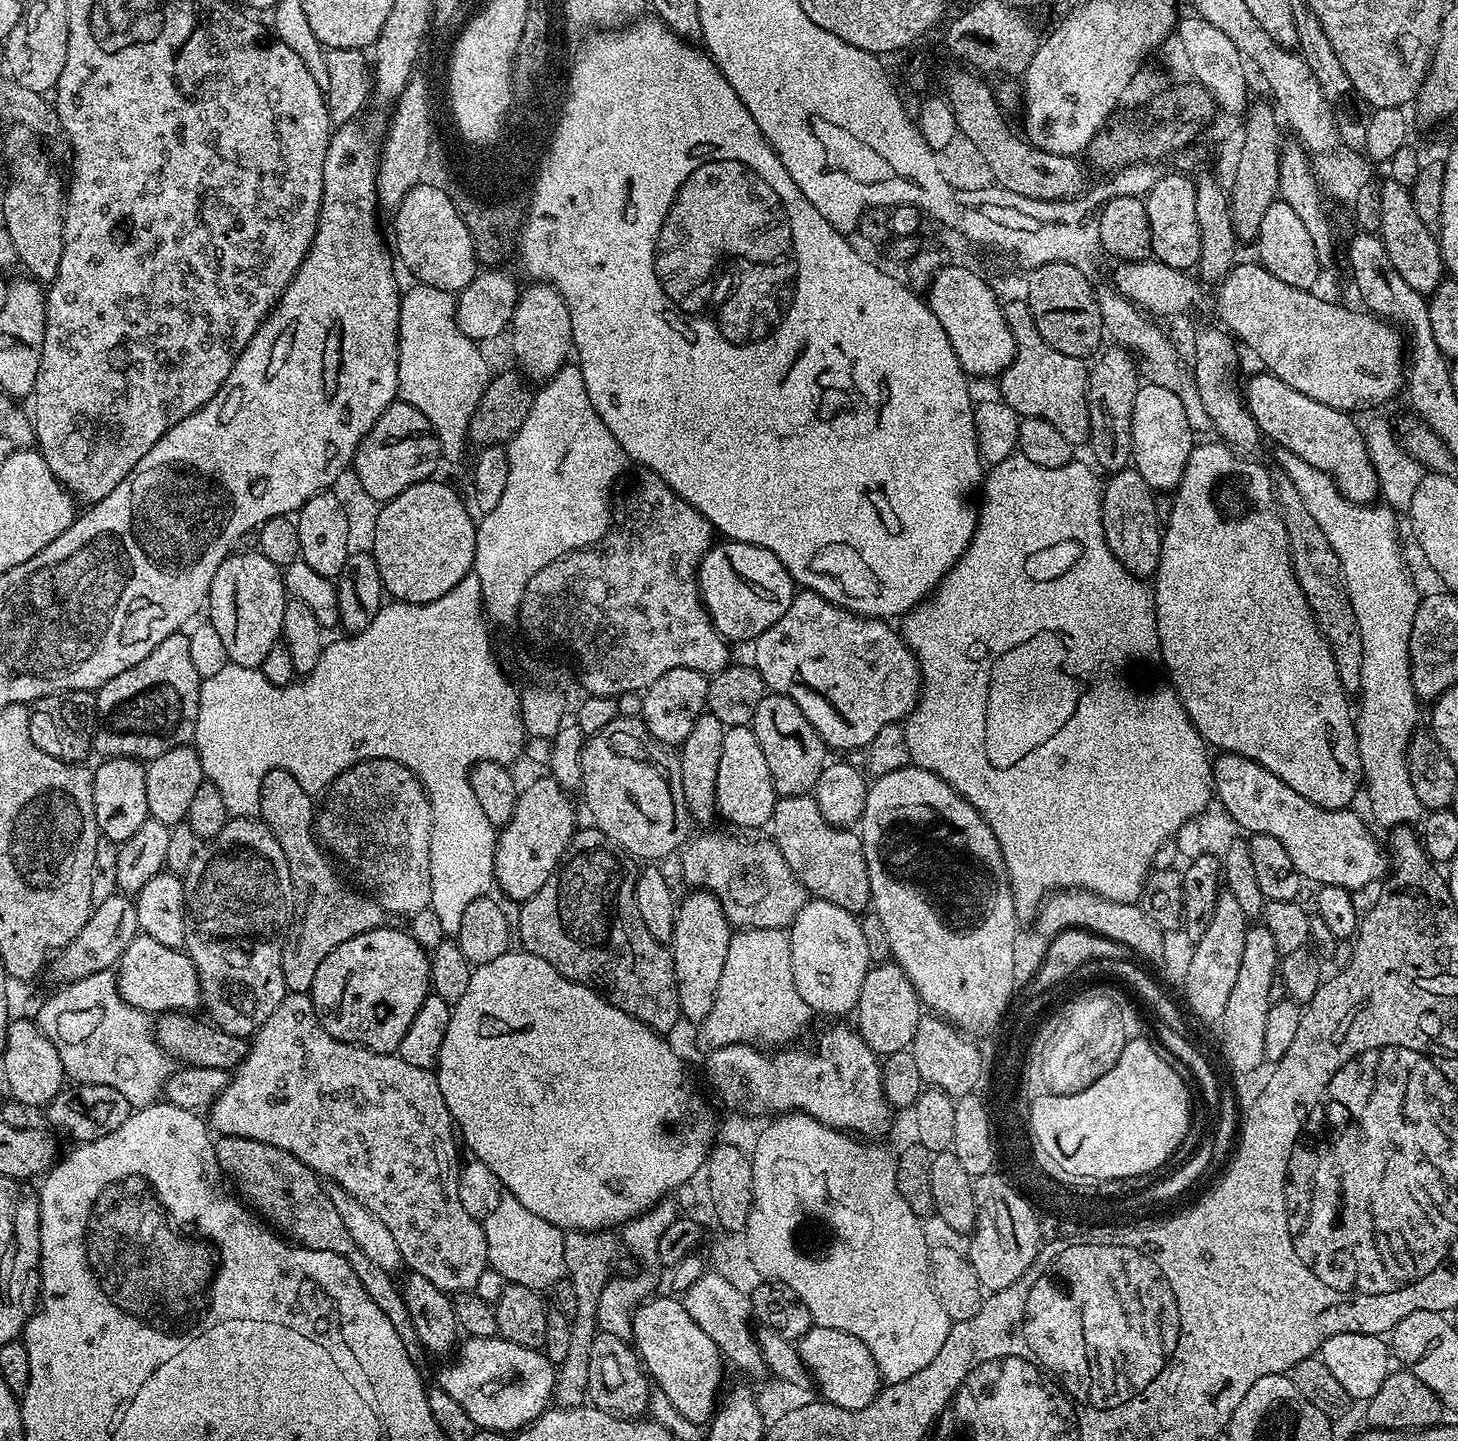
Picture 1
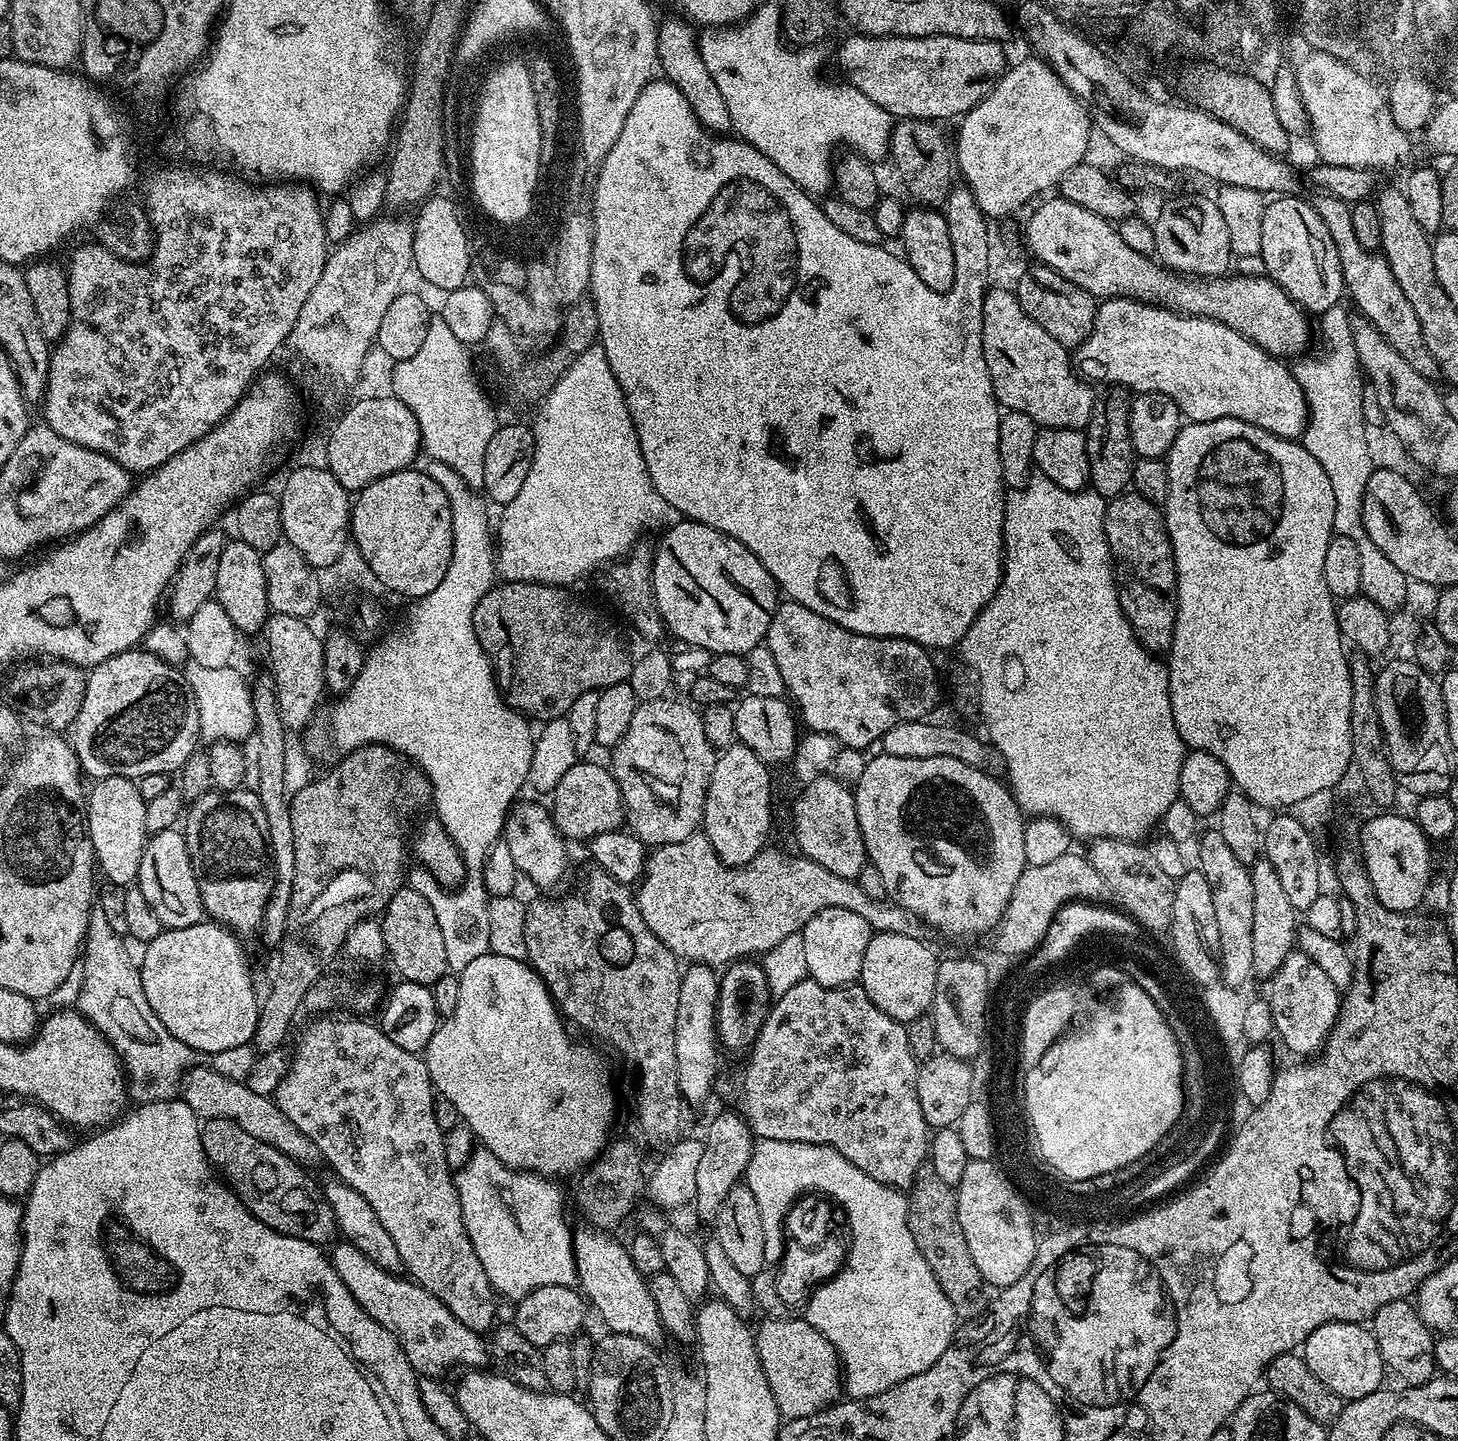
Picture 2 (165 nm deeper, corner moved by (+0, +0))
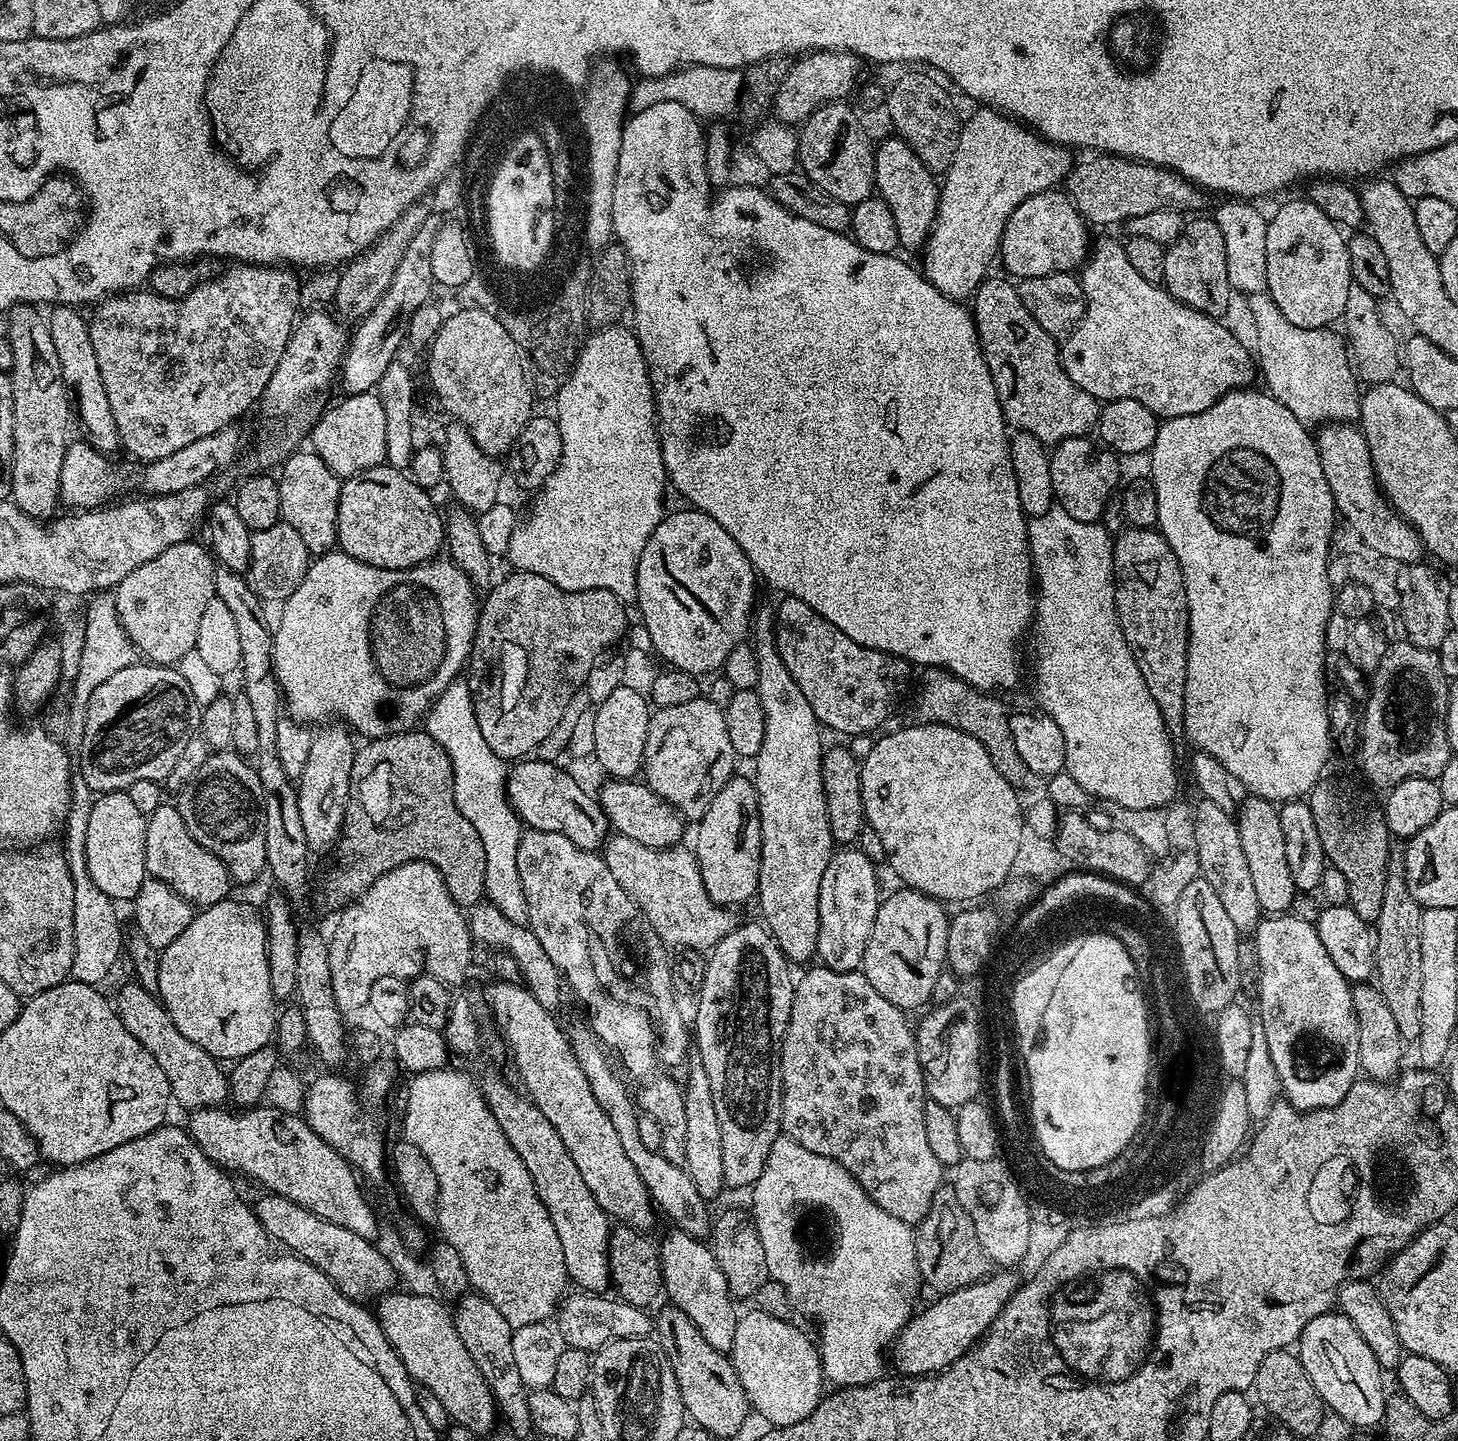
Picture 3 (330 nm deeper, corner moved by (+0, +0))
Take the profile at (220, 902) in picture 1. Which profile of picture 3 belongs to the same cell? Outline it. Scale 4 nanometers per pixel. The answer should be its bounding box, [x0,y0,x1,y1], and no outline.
[178,750,266,885]

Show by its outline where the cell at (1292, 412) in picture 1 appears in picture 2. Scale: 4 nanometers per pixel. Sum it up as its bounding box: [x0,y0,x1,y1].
[1074,296,1310,440]

